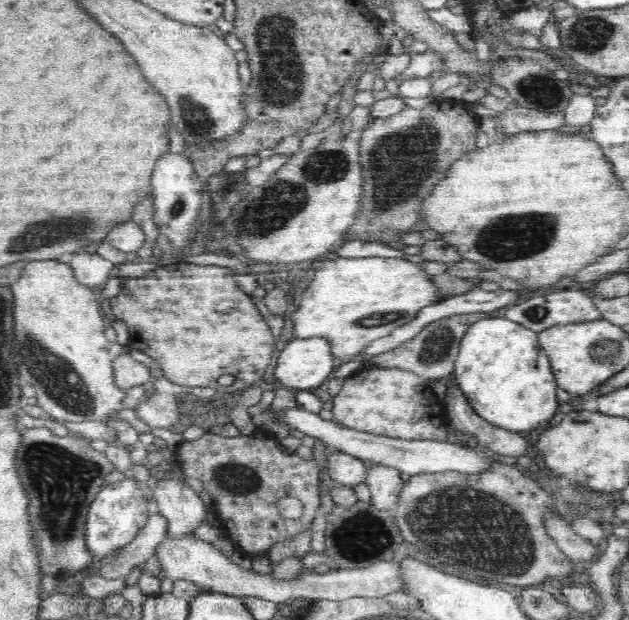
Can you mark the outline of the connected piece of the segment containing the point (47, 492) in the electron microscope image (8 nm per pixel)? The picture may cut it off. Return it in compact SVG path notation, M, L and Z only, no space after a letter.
M48 426L21 428L22 446L16 456L17 470L26 492L30 496L30 524L34 528L34 542L38 545L38 558L41 574L55 578L76 575L95 562L95 556L85 543L85 526L90 504L96 499L101 489L106 486L106 476L115 469L104 453L93 450L85 439L74 437L61 438Z

